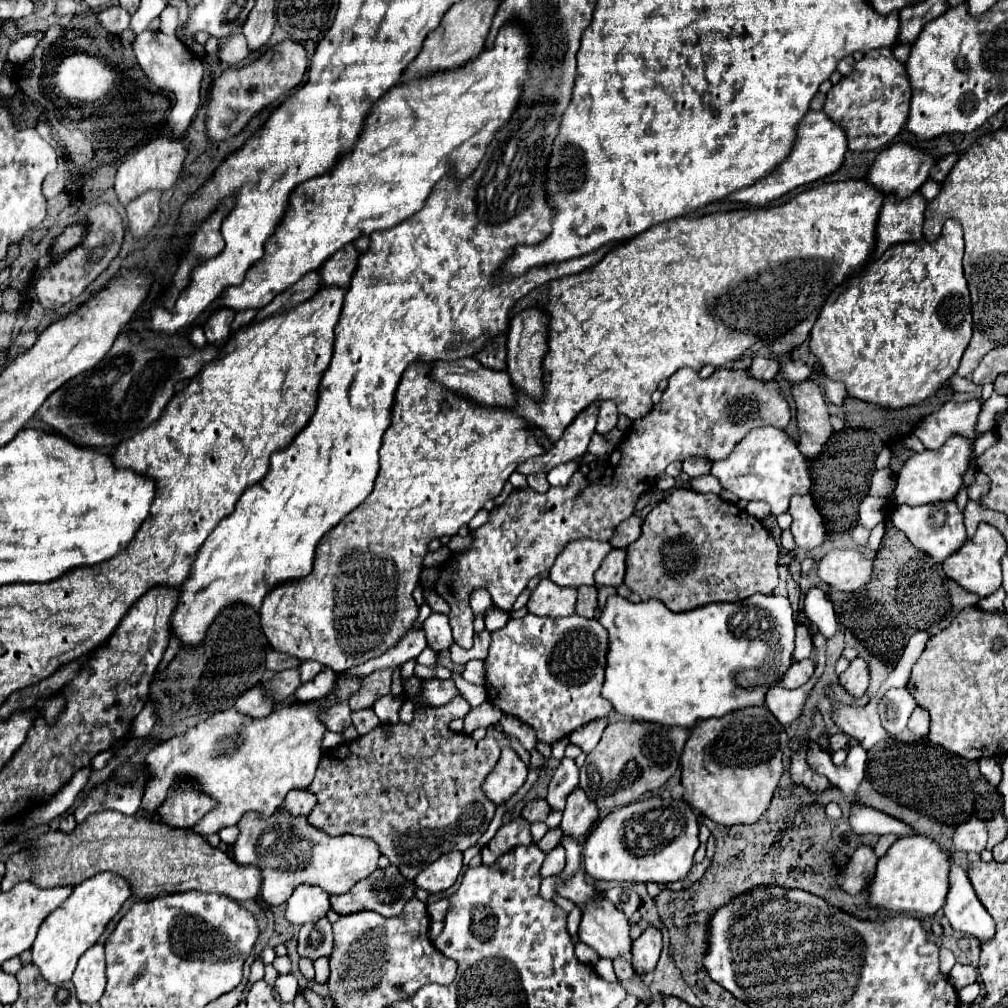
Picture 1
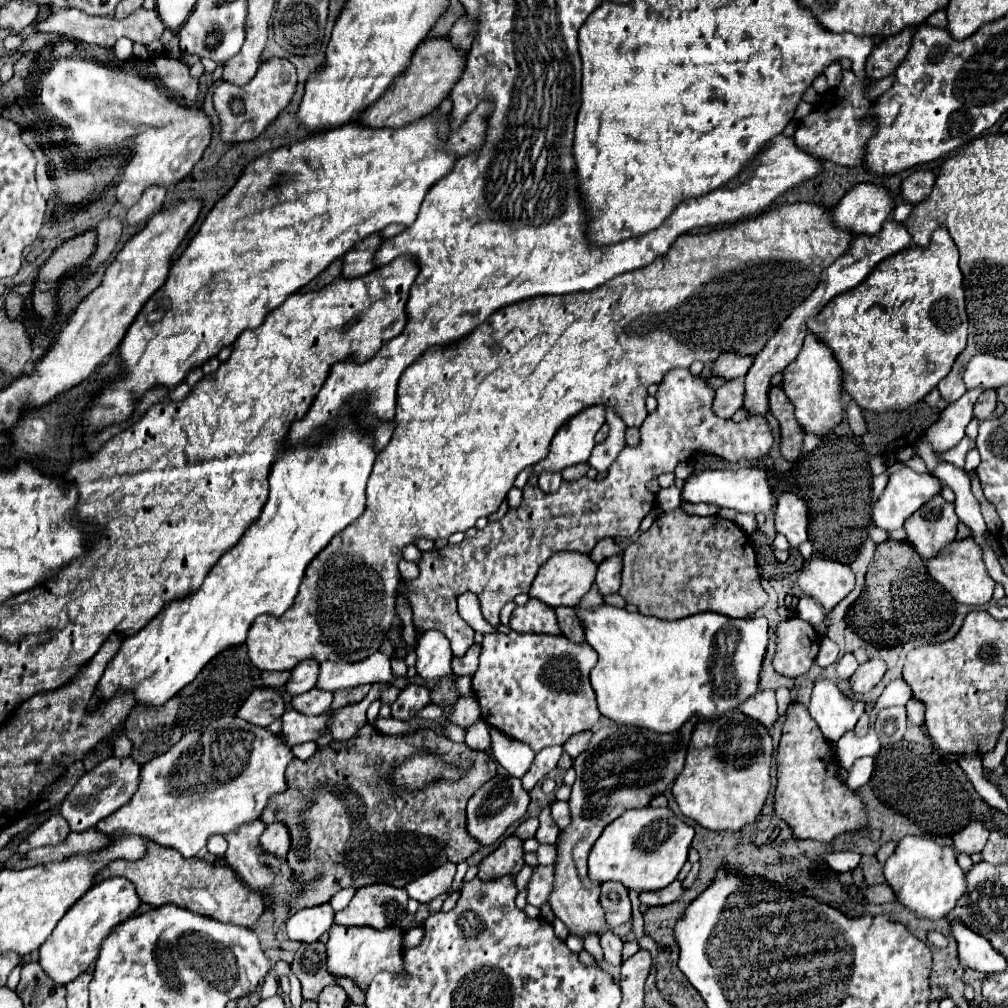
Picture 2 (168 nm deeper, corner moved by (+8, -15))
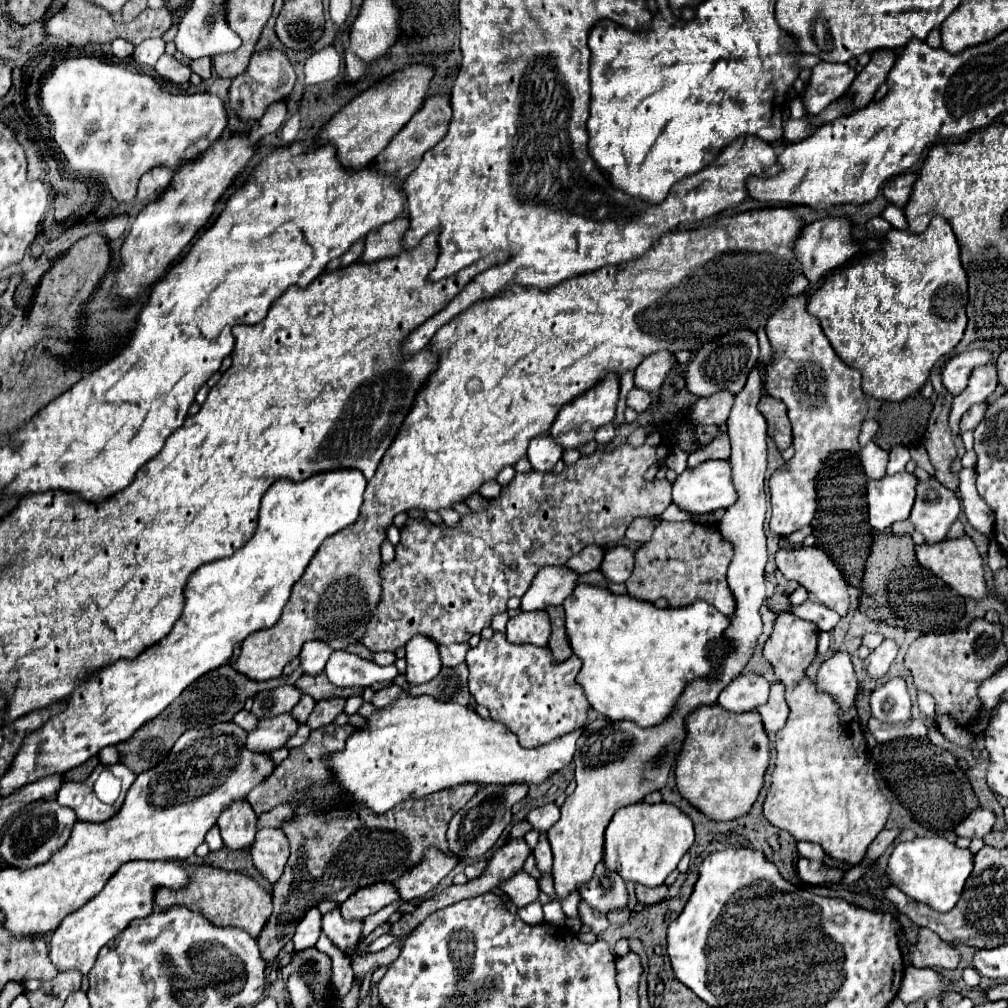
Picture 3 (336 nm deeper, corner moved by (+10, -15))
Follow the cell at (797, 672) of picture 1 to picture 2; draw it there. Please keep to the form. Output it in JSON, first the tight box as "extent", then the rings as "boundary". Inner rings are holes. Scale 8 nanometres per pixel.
{"extent":[776,688,792,716],"boundary":[[[778,688],[778,690],[776,690],[776,700],[778,700],[778,714],[784,716],[788,704],[792,702],[792,694],[790,694],[790,690],[788,690],[788,688]]]}

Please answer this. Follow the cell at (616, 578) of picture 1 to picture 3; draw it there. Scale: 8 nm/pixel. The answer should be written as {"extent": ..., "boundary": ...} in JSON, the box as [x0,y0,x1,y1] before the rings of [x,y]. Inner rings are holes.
{"extent":[600,546,634,584],"boundary":[[[614,546],[606,552],[600,570],[610,582],[618,584],[618,582],[628,580],[632,572],[632,564],[634,564],[634,554],[624,546]]]}

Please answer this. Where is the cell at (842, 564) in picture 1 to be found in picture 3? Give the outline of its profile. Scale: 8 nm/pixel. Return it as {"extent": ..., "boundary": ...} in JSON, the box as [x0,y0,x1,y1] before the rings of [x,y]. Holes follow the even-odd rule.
{"extent":[775,548,850,618],"boundary":[[[780,548],[775,555],[775,564],[780,568],[780,572],[788,578],[798,582],[800,586],[804,586],[808,592],[812,592],[816,596],[818,602],[822,602],[826,608],[834,610],[840,618],[846,616],[848,612],[848,604],[850,604],[850,596],[848,596],[848,584],[842,576],[842,572],[834,566],[834,562],[826,556],[826,552],[822,552],[820,548]]]}

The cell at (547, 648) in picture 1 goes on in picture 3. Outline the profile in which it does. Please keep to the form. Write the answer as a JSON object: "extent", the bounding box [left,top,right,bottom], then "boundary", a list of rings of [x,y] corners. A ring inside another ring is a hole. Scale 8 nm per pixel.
{"extent":[466,632,590,748],"boundary":[[[494,632],[492,638],[480,640],[476,648],[470,648],[466,664],[470,670],[470,694],[490,710],[492,720],[516,734],[522,748],[538,748],[572,730],[584,728],[590,704],[584,688],[576,682],[582,668],[580,658],[570,656],[564,662],[556,662],[548,646],[512,644],[504,634]]]}

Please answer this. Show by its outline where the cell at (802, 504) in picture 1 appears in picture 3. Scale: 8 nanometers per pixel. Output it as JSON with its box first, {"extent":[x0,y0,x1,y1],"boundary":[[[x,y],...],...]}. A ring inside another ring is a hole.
{"extent":[764,296,866,536],"boundary":[[[804,296],[788,300],[766,324],[774,360],[766,366],[764,390],[780,398],[788,406],[788,416],[794,430],[796,454],[770,478],[772,518],[770,530],[778,536],[788,536],[808,526],[816,512],[814,478],[824,462],[836,450],[860,452],[858,434],[866,414],[866,396],[860,388],[860,372],[846,366],[824,336],[820,322],[806,312]]]}

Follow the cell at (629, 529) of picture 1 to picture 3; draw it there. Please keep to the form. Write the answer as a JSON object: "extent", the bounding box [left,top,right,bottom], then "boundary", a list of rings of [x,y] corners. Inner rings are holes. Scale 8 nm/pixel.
{"extent":[566,546,604,574],"boundary":[[[588,546],[582,552],[578,552],[576,556],[572,556],[572,560],[568,560],[566,566],[578,574],[584,574],[584,572],[600,568],[602,558],[604,558],[604,550],[600,546]]]}

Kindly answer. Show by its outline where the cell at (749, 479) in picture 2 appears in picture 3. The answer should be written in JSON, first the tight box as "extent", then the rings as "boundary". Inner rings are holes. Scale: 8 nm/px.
{"extent":[672,460,738,514],"boundary":[[[706,460],[696,468],[686,468],[672,484],[672,502],[694,514],[708,514],[736,504],[738,492],[732,484],[732,466],[728,460]]]}

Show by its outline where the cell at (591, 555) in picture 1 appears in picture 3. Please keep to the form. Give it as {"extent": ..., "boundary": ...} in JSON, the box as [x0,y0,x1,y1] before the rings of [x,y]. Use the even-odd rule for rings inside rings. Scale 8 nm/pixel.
{"extent":[522,566,578,610],"boundary":[[[548,566],[542,568],[528,592],[522,596],[522,610],[544,610],[548,606],[560,606],[568,594],[572,594],[572,588],[578,584],[578,574],[572,572],[568,566]]]}

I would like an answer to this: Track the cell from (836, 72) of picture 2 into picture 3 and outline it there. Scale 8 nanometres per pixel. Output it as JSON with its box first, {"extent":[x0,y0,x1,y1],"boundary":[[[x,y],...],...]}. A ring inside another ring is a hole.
{"extent":[804,62,856,114],"boundary":[[[818,62],[812,68],[812,78],[804,92],[804,106],[812,114],[820,114],[828,104],[836,102],[838,98],[848,92],[856,72],[848,64],[832,64],[832,62]]]}

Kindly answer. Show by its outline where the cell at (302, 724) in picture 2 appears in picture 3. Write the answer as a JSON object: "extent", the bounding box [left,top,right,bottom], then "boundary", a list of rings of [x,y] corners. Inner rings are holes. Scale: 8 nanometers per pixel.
{"extent":[248,714,298,752],"boundary":[[[282,714],[272,720],[260,720],[258,728],[248,734],[248,748],[252,748],[252,752],[284,748],[288,736],[292,736],[298,726],[298,720],[294,720],[290,714]]]}

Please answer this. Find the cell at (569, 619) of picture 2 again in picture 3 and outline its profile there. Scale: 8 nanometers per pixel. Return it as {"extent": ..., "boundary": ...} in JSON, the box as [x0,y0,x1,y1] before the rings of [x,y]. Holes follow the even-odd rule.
{"extent":[546,606,574,662],"boundary":[[[550,606],[546,612],[550,614],[550,620],[552,620],[552,636],[550,636],[548,646],[554,654],[554,660],[562,662],[574,654],[570,640],[568,640],[568,634],[566,634],[566,626],[564,626],[564,608],[562,606]]]}

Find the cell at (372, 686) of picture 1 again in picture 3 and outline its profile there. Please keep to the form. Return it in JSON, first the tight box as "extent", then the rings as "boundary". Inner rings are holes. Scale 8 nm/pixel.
{"extent":[296,672,362,700],"boundary":[[[324,672],[320,676],[316,676],[316,678],[302,676],[296,682],[296,688],[300,692],[304,692],[304,694],[310,694],[316,700],[330,700],[330,698],[336,698],[336,696],[350,698],[350,696],[356,696],[356,694],[362,692],[362,688],[336,688],[334,684],[328,682],[328,678],[324,676]]]}

